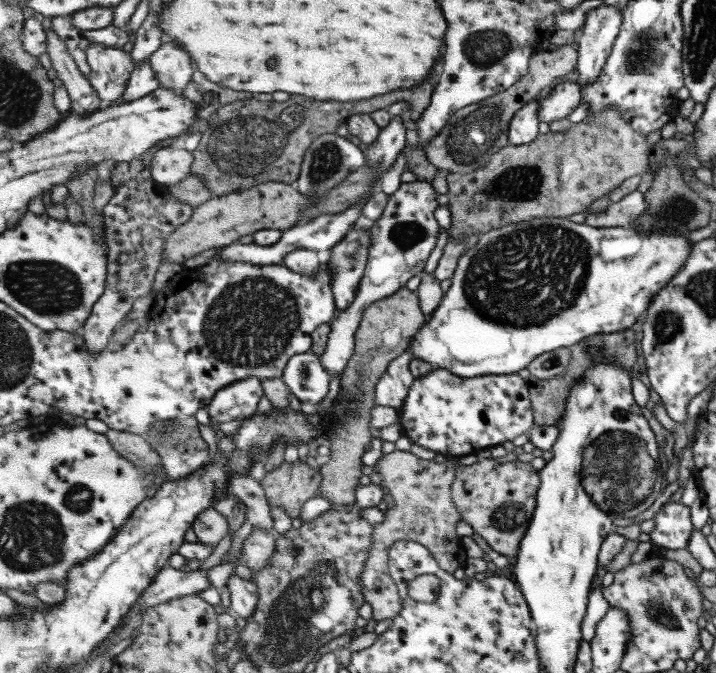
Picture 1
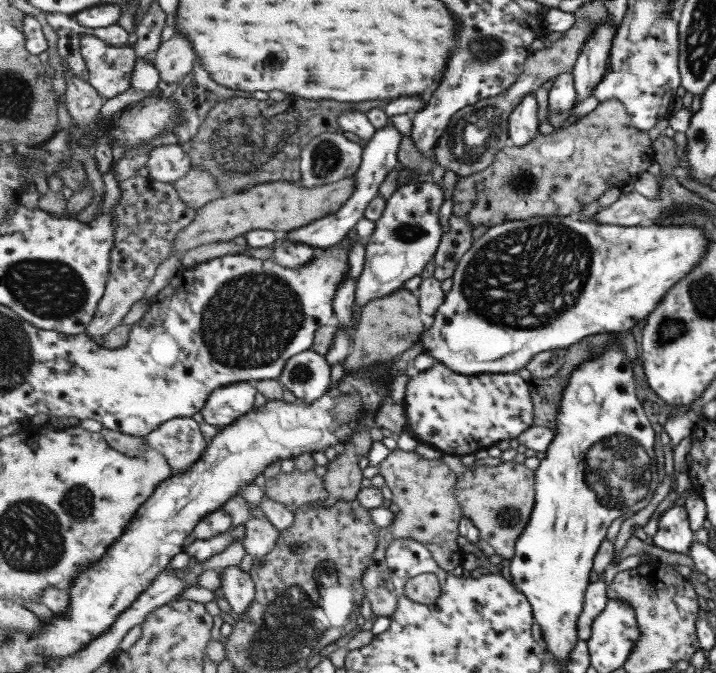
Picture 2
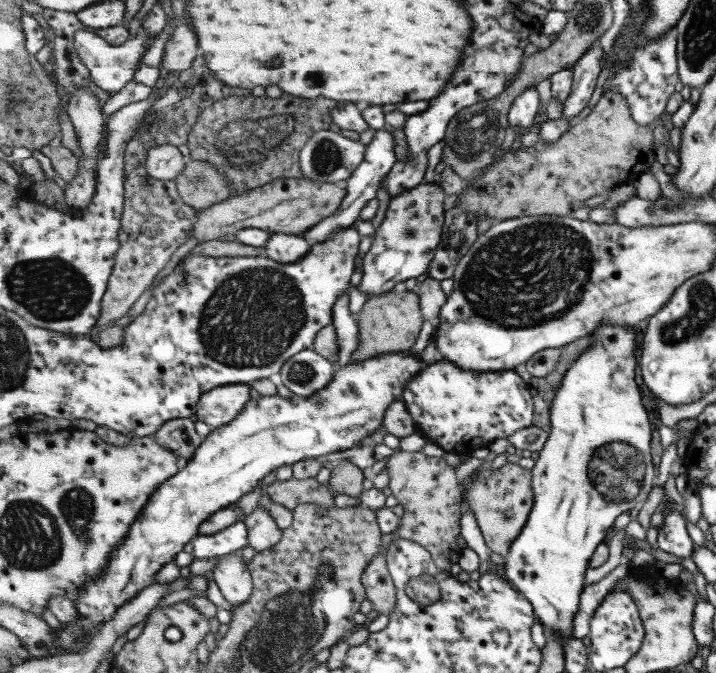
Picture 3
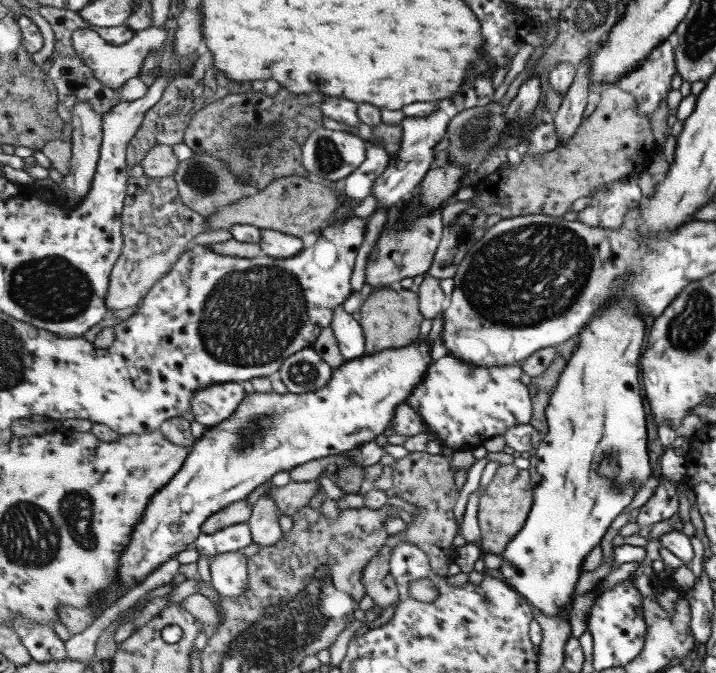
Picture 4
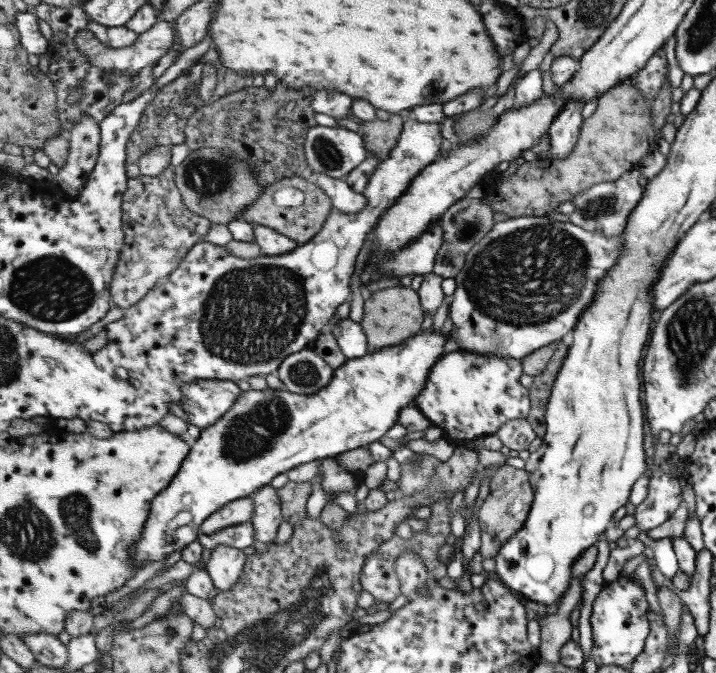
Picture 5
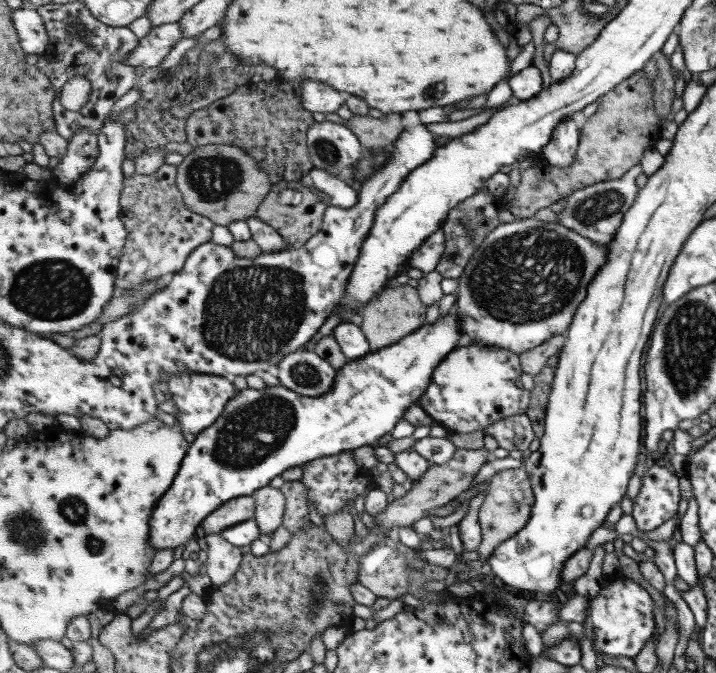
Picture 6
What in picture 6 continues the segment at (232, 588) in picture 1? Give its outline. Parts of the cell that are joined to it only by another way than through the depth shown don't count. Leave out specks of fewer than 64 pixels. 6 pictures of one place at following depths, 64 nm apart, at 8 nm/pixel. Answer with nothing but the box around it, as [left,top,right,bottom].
[204,532,244,588]

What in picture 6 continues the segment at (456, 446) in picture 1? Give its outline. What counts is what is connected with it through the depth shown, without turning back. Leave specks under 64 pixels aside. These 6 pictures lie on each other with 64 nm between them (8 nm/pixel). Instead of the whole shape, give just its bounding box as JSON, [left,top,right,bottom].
[418,344,532,435]

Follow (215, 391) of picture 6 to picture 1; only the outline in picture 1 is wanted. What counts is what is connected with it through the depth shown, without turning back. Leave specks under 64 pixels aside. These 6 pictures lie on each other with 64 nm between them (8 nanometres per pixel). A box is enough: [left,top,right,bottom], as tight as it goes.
[207,377,265,422]

